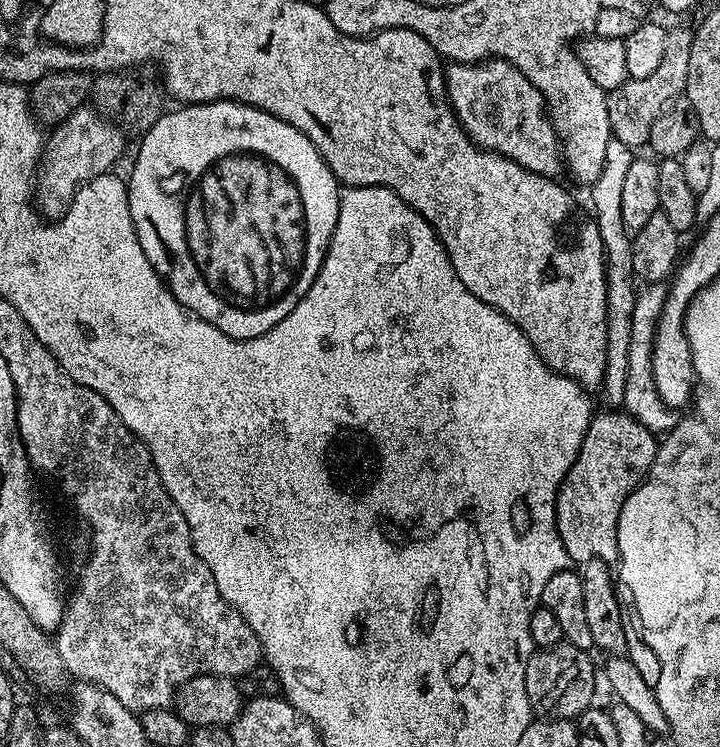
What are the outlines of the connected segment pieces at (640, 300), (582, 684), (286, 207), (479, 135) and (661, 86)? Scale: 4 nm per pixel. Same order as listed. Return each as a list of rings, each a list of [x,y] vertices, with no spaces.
[[[648,282],[643,287],[644,289],[636,292],[634,310],[630,317],[630,352],[622,408],[635,420],[642,422],[642,426],[646,426],[648,432],[663,434],[670,431],[678,419],[677,409],[668,408],[666,402],[658,398],[658,386],[654,386],[654,374],[652,373],[652,343],[656,333],[656,319],[661,314],[664,299],[668,296],[668,289],[660,282]]]
[[[567,642],[533,651],[526,662],[526,694],[533,713],[557,720],[572,720],[591,708],[594,674],[598,668],[588,655],[585,649]]]
[[[211,100],[209,104],[176,106],[173,112],[171,109],[158,117],[139,139],[140,149],[137,150],[136,161],[132,164],[132,173],[127,173],[126,183],[130,218],[138,234],[142,254],[150,258],[150,266],[154,266],[154,270],[167,284],[179,304],[198,314],[198,318],[210,322],[210,326],[222,330],[222,334],[235,340],[258,338],[266,334],[266,330],[282,322],[282,318],[286,318],[286,314],[294,310],[306,290],[310,290],[324,261],[328,242],[338,220],[342,188],[322,154],[318,154],[310,138],[306,138],[306,134],[302,134],[294,126],[282,122],[277,116],[271,116],[269,112],[263,112],[261,108],[241,104],[239,100]]]
[[[489,58],[473,64],[449,63],[444,73],[444,91],[448,103],[452,105],[456,121],[464,127],[465,134],[475,144],[502,154],[531,172],[553,178],[561,175],[560,139],[554,130],[542,94],[536,89],[534,82],[530,82],[530,78],[526,78],[526,74],[522,74],[522,70],[515,68],[509,60]]]
[[[669,27],[667,34],[666,54],[662,54],[662,63],[658,70],[654,70],[654,74],[637,80],[629,78],[613,92],[607,93],[606,110],[610,114],[613,137],[633,150],[639,150],[640,147],[643,149],[647,145],[654,118],[658,118],[662,106],[666,106],[670,98],[681,95],[686,86],[686,70],[690,70],[690,42],[693,29]]]

